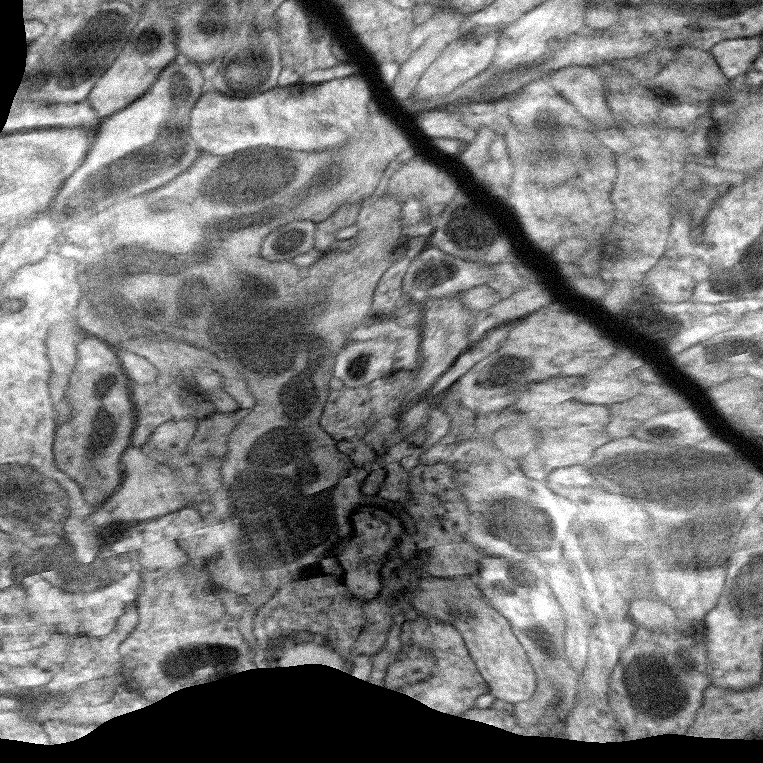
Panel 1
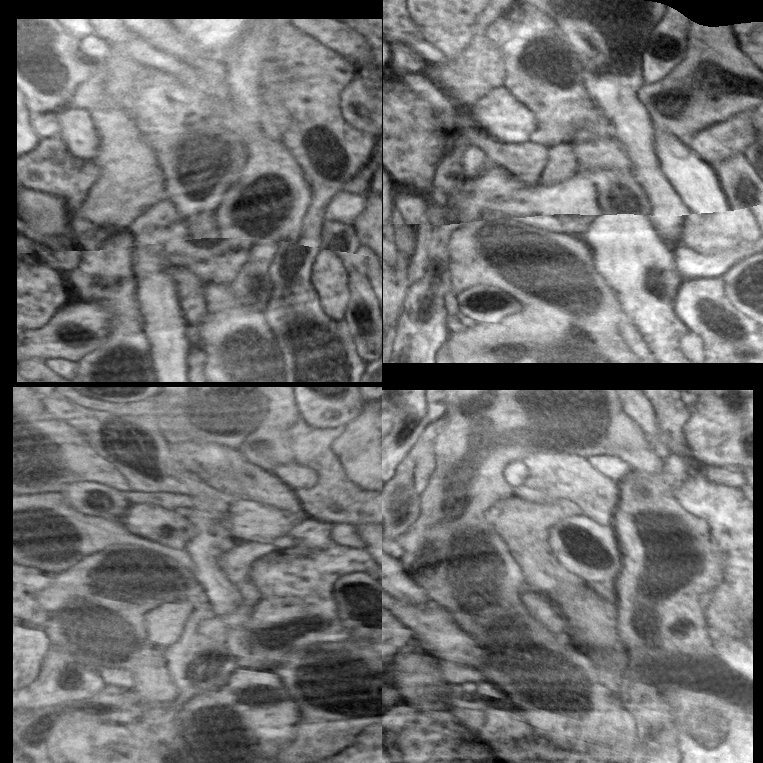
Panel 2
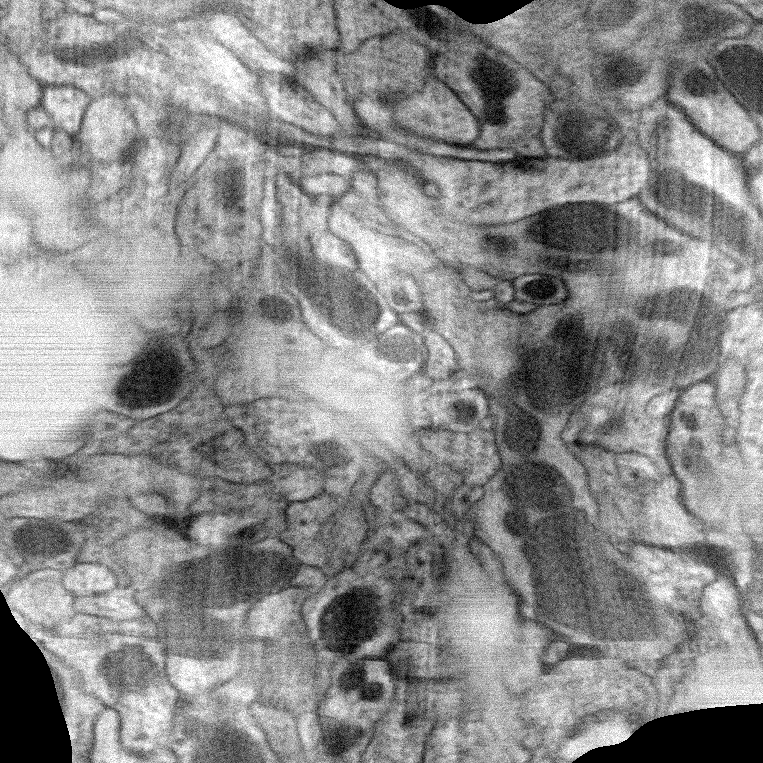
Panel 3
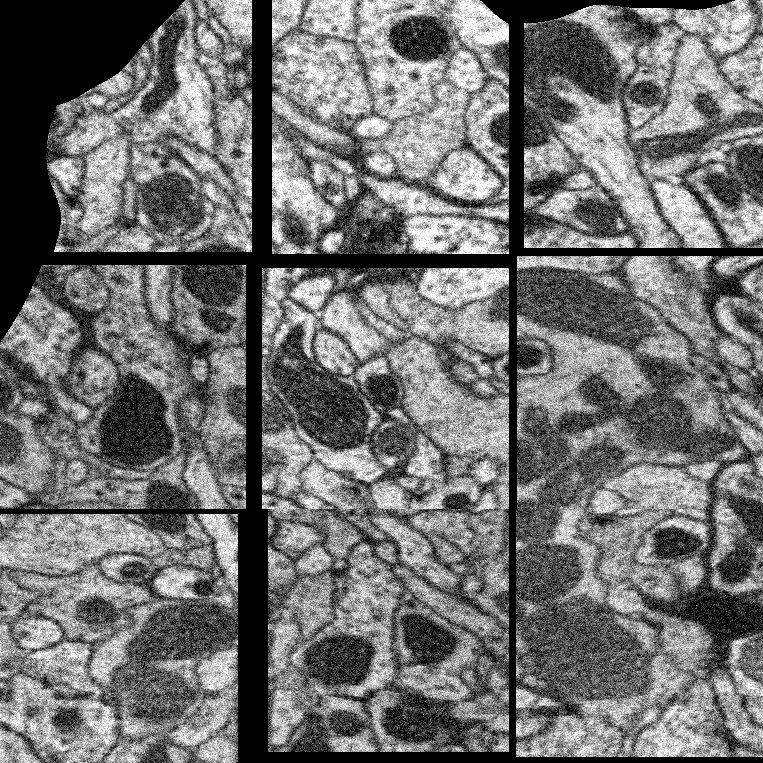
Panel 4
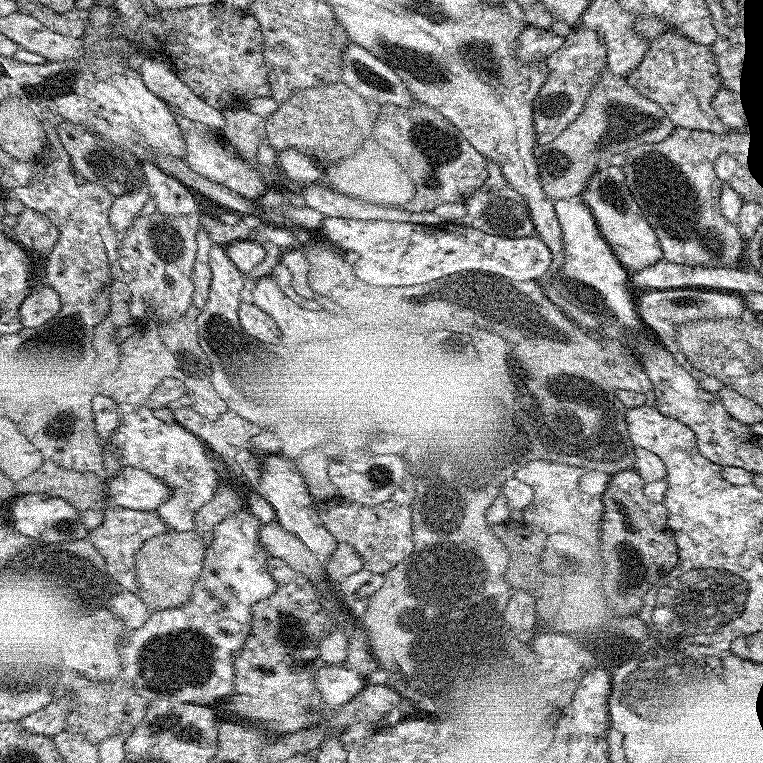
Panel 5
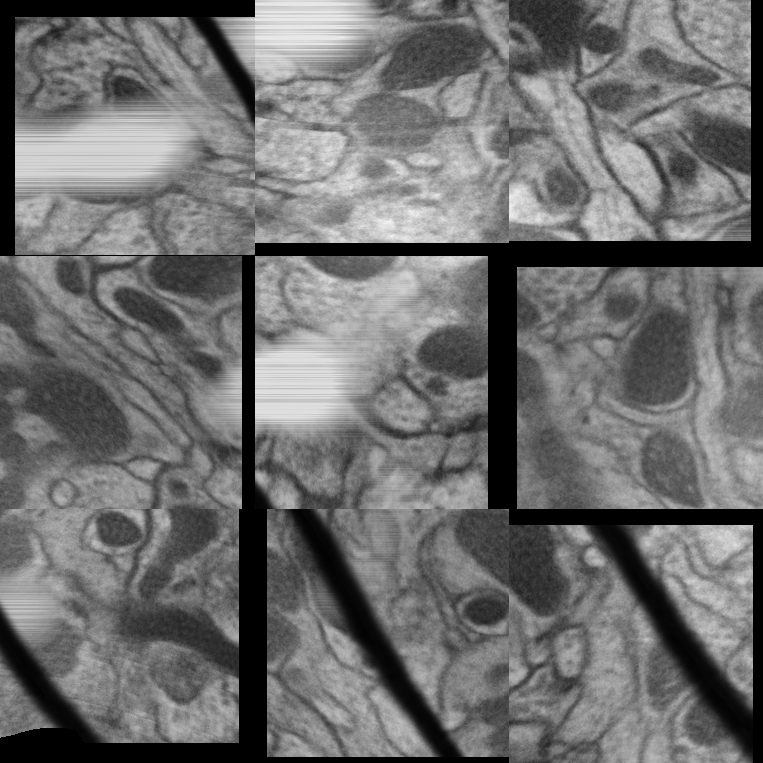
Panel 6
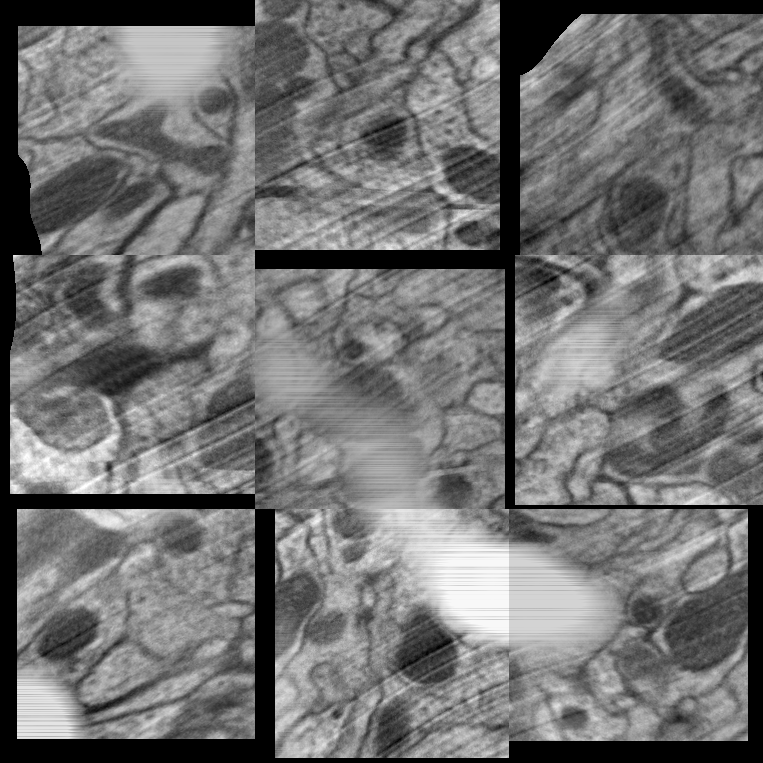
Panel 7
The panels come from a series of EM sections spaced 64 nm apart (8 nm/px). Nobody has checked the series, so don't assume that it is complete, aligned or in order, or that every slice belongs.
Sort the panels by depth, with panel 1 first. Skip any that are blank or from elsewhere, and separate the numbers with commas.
1, 3, 5, 7, 4, 6, 2

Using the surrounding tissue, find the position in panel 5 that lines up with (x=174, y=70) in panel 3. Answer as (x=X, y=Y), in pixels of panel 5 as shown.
(x=102, y=115)

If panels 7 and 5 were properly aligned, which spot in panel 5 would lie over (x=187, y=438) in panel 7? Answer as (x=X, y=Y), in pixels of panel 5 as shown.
(x=546, y=706)

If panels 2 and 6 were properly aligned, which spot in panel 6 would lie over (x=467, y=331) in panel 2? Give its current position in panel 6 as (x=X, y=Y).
(x=476, y=650)

